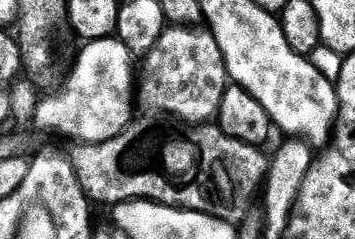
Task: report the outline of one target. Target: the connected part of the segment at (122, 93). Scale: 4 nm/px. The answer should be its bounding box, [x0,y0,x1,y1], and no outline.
[36,36,134,143]

